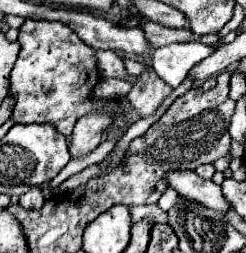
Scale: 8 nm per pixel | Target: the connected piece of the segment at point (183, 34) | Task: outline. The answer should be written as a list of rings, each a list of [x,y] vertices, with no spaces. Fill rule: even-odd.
[[[146,23],[144,33],[146,33],[146,39],[152,45],[152,49],[158,49],[158,47],[170,45],[170,43],[184,43],[184,41],[196,39],[196,35],[190,29],[172,29],[172,27],[164,27],[158,23]]]

